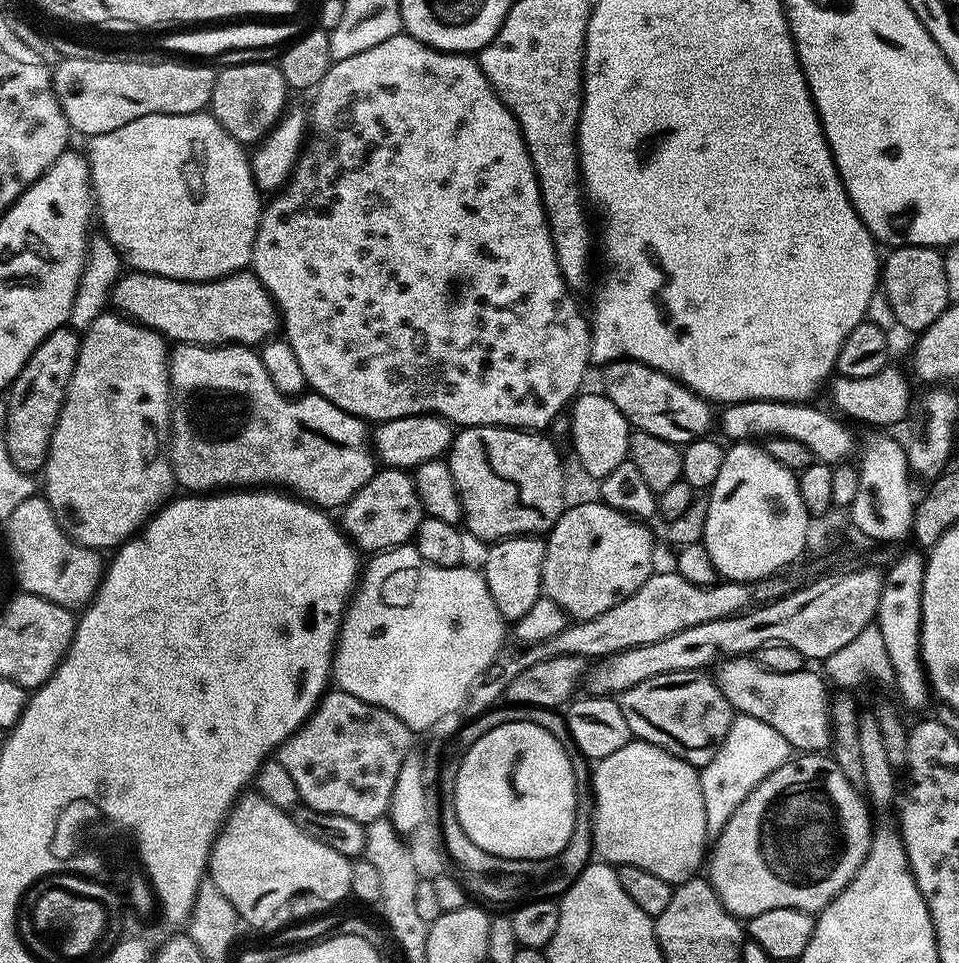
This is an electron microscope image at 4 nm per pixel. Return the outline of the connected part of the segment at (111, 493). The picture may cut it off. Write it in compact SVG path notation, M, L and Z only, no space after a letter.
M105 311L93 324L83 329L80 337L80 349L78 358L74 366L74 374L68 383L68 389L64 395L64 405L60 411L58 422L54 426L52 441L48 447L48 460L44 463L42 477L44 476L43 495L46 497L48 505L52 508L52 513L60 521L61 528L84 548L95 548L97 550L115 549L124 543L125 540L137 535L140 529L148 522L148 517L161 507L169 499L168 491L174 488L174 477L172 465L166 455L165 445L160 445L160 431L167 429L170 424L170 397L172 391L168 385L168 357L170 355L169 345L160 333L147 328L144 324L137 324L128 319L123 314L115 311Z

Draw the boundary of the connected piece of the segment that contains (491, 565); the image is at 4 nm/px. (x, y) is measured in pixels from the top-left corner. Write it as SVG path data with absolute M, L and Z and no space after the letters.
M508 536L505 540L497 540L484 556L484 581L490 590L490 598L494 598L494 606L498 606L498 614L506 622L515 622L538 602L542 595L540 587L540 567L544 561L545 541L531 536Z

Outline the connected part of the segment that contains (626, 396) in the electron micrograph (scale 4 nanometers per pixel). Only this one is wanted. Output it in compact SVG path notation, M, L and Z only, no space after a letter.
M627 358L605 363L603 368L602 392L614 402L635 431L654 434L654 438L683 446L705 439L711 433L708 431L714 428L713 405L673 376Z

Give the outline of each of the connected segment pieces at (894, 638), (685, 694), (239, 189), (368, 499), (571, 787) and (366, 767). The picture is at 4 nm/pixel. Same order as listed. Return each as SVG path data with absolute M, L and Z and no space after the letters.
M921 551L904 553L885 571L882 594L879 595L875 623L880 628L888 658L895 672L895 693L910 710L920 710L932 696L931 685L920 654L921 598L924 586L925 557Z
M700 670L658 674L654 678L646 678L646 682L638 682L638 686L619 693L618 696L622 718L626 718L626 726L635 739L658 746L670 755L693 764L698 770L704 768L715 757L716 750L722 746L734 717L734 709L726 694L722 694L711 675L704 675L708 674Z
M211 111L190 114L150 114L142 118L134 118L134 122L126 122L126 126L118 126L118 130L110 130L110 134L98 134L91 137L87 144L88 169L92 171L92 194L94 208L98 213L99 227L100 224L104 227L101 228L103 235L107 236L108 241L116 247L121 261L129 269L186 282L206 282L207 280L221 280L223 276L245 271L251 265L254 238L260 225L262 193L252 177L252 162L245 145L236 141L216 121Z
M384 466L372 475L370 482L366 482L362 490L350 497L342 509L342 515L343 531L350 537L353 545L361 553L375 554L409 543L419 533L420 521L426 513L420 504L415 479L405 469Z
M528 721L506 722L482 734L482 738L466 749L459 761L454 803L459 821L468 829L470 842L504 862L559 857L575 826L576 788L570 758L566 758L566 750L562 750L558 738Z
M328 690L308 720L276 749L274 756L286 766L290 778L294 778L303 807L322 810L322 814L342 814L342 818L354 818L354 822L367 826L387 813L394 782L398 782L398 770L402 770L402 762L413 751L412 739L412 729L394 714L362 702L354 694Z

